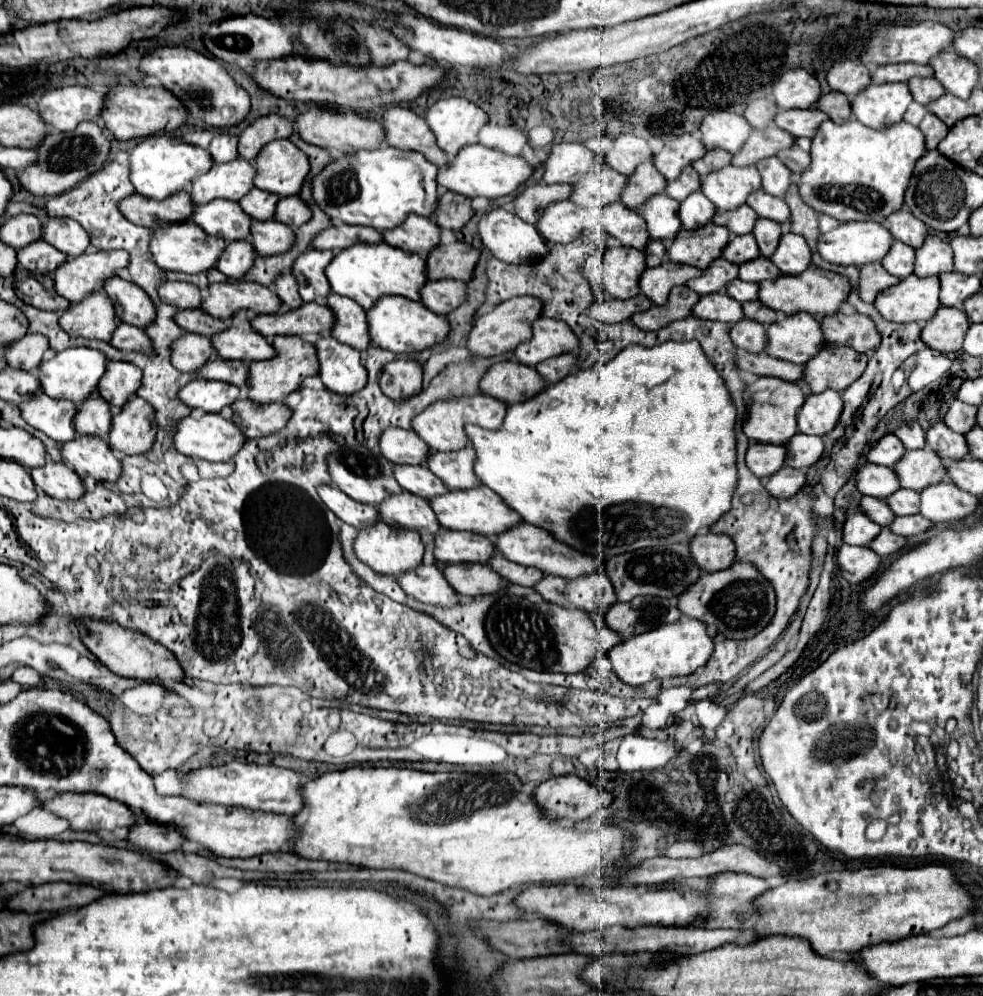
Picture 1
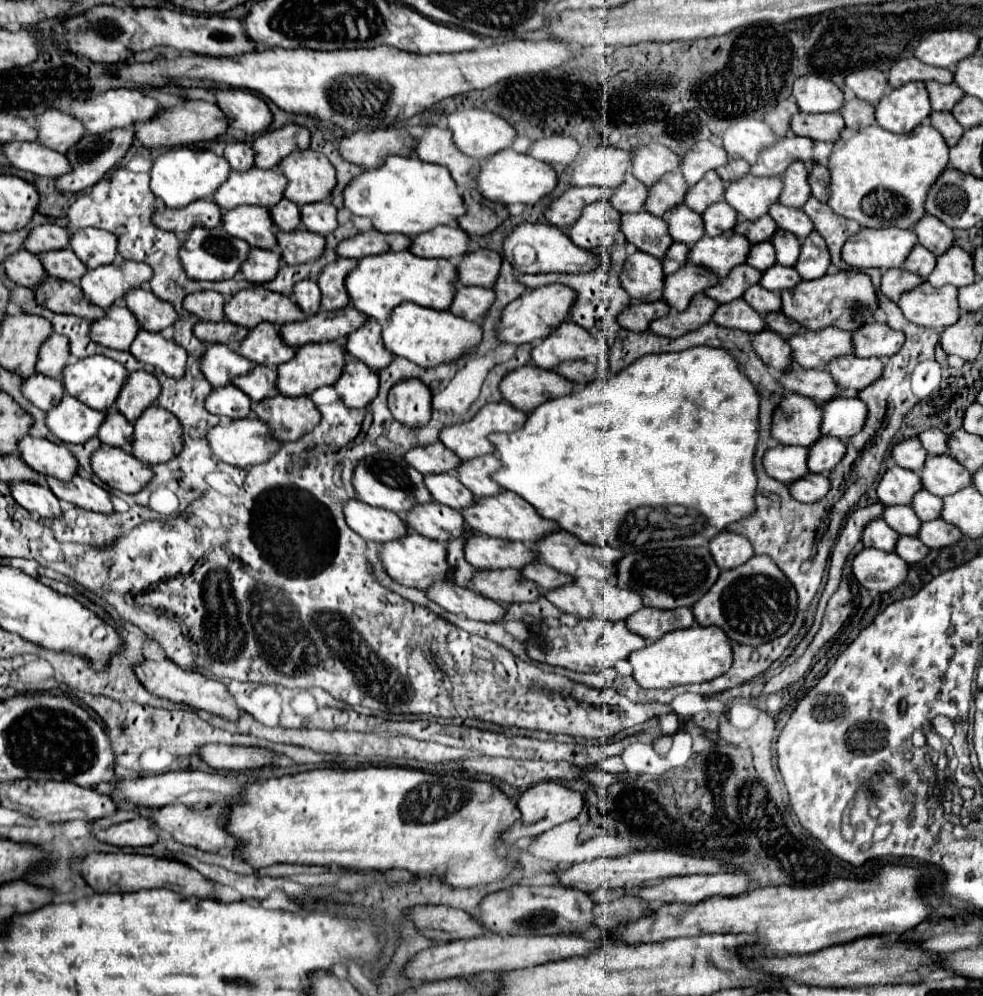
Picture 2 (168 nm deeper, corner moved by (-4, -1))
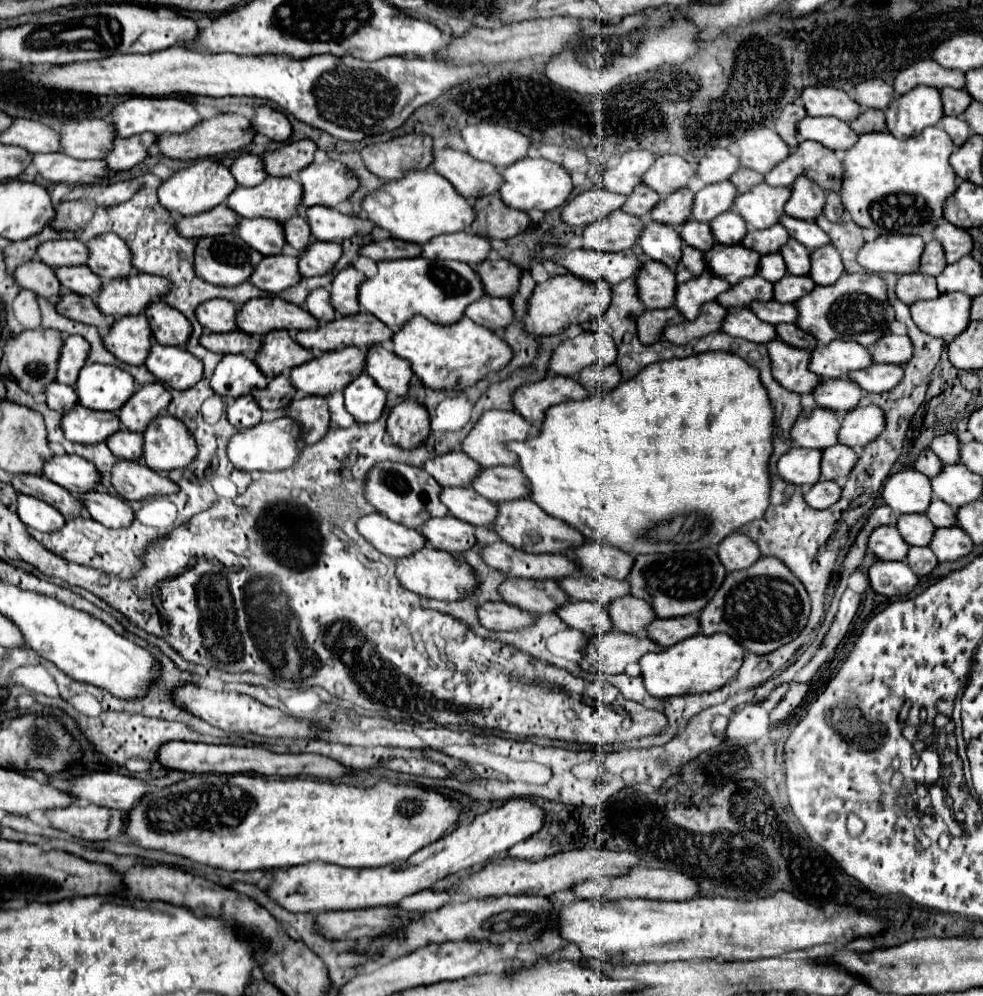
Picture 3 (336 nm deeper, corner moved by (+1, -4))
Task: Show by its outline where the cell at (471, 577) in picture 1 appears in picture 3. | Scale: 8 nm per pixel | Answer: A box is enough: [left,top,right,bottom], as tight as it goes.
[499,577,569,615]

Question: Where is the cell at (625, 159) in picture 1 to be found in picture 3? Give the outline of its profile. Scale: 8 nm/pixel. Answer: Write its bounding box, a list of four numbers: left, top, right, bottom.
[643,155,712,197]

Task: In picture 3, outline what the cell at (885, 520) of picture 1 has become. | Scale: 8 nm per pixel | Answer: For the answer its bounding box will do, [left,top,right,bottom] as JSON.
[897,515,935,547]

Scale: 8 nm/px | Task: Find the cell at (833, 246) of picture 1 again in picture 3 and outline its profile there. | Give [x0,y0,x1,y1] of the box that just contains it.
[857,235,925,275]

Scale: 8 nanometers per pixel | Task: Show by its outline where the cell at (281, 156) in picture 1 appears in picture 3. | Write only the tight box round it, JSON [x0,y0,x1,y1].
[299,149,359,207]

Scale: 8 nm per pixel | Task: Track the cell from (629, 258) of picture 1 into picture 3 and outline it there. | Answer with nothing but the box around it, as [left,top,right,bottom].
[637,261,677,309]

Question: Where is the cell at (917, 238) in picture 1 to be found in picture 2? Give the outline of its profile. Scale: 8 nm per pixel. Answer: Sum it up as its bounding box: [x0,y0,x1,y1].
[912,214,954,256]

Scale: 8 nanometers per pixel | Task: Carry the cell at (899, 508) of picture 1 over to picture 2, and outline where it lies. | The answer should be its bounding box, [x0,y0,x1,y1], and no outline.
[910,490,942,522]

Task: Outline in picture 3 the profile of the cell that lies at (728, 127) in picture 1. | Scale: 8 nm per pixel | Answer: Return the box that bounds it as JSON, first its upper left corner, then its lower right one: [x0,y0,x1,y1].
[737,127,789,175]

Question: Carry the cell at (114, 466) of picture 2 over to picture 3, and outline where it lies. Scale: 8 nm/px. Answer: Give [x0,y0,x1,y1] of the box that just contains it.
[111,459,177,501]

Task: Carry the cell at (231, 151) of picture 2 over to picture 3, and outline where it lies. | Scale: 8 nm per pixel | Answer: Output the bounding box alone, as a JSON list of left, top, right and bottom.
[231,153,267,187]

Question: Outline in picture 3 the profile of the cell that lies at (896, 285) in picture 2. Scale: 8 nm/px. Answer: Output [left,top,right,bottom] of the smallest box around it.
[895,273,941,305]

